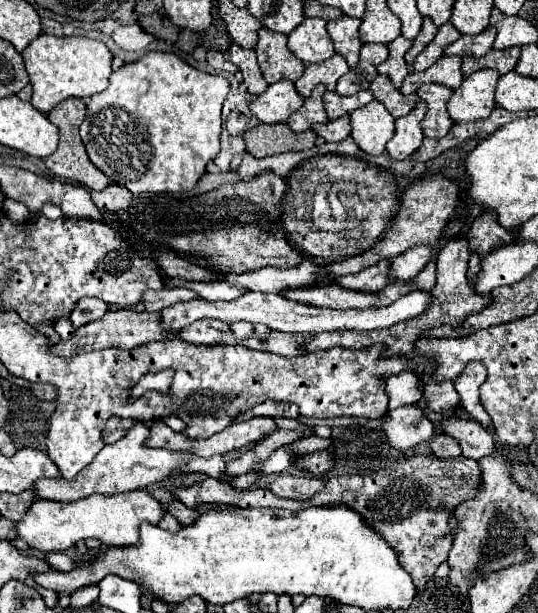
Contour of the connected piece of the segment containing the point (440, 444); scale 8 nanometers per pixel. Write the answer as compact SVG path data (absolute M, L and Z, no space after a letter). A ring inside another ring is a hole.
M446 434L434 436L432 442L430 442L430 448L432 448L434 456L438 456L438 458L456 458L456 456L460 456L458 442L454 438L446 436Z

